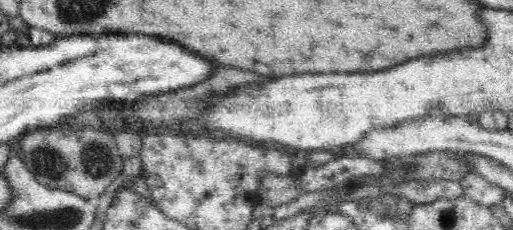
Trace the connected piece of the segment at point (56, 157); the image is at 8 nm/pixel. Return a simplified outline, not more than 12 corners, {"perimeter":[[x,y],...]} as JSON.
{"perimeter":[[31,132],[21,159],[39,183],[101,196],[123,170],[111,133]]}

